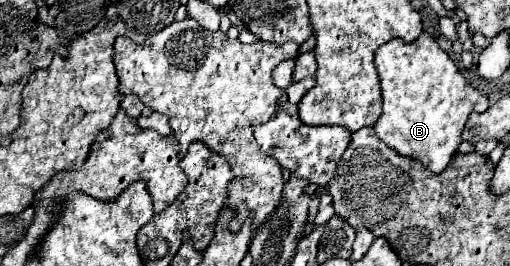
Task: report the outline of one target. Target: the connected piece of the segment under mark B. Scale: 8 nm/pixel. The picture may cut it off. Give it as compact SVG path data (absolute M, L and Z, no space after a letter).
M422 33L416 41L388 41L376 51L376 69L382 85L384 109L374 125L376 135L400 155L422 161L430 171L442 173L462 143L462 129L472 111L486 111L488 97L474 89L444 53L436 39Z

